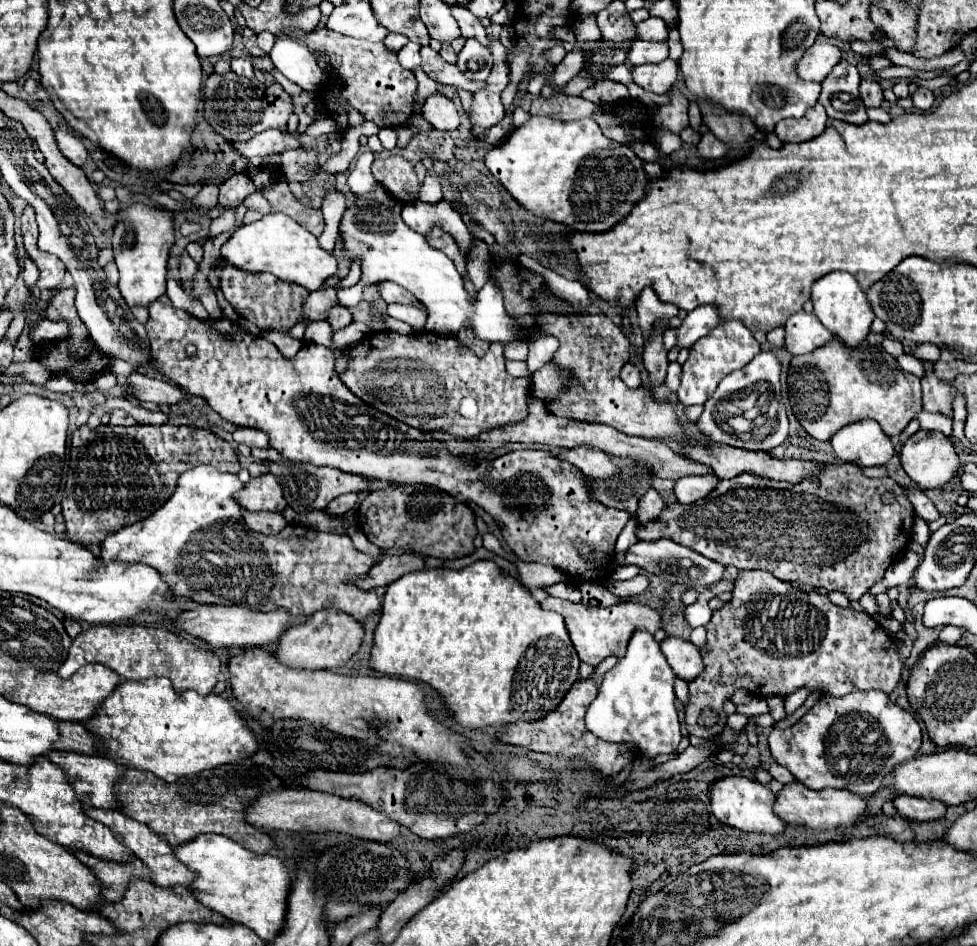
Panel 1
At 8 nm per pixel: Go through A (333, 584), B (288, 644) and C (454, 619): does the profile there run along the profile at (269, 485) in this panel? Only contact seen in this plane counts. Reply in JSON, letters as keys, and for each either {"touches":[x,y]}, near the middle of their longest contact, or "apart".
{"A":{"touches":[235,500]},"B":"apart","C":"apart"}

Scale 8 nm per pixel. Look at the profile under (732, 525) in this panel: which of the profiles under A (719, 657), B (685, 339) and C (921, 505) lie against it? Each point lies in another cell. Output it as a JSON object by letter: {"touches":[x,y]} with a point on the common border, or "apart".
{"A":{"touches":[769,573]},"B":"apart","C":{"touches":[909,501]}}

